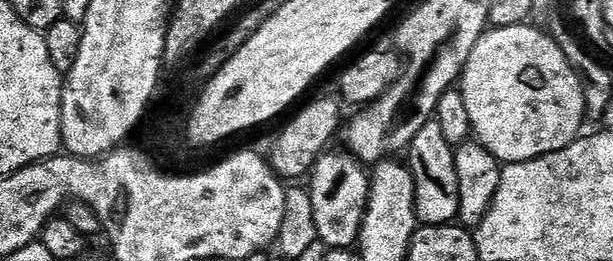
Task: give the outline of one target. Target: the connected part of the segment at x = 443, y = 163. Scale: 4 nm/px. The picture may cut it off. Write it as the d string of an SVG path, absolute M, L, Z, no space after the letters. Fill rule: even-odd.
M433 120L427 122L406 151L406 165L412 172L416 189L416 216L425 226L446 226L458 218L458 168L454 168L456 151L446 144L446 135Z

